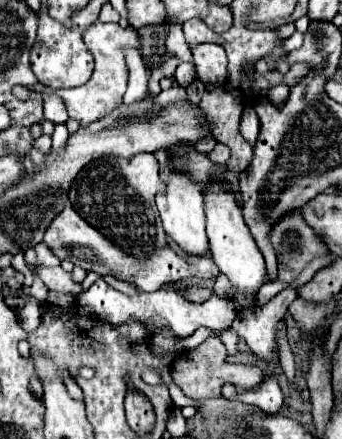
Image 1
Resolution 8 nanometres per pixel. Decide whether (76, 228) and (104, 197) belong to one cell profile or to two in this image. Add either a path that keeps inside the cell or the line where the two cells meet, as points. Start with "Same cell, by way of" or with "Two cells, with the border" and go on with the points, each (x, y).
Two cells, with the border (69, 204), (91, 227), (97, 229), (114, 246)

